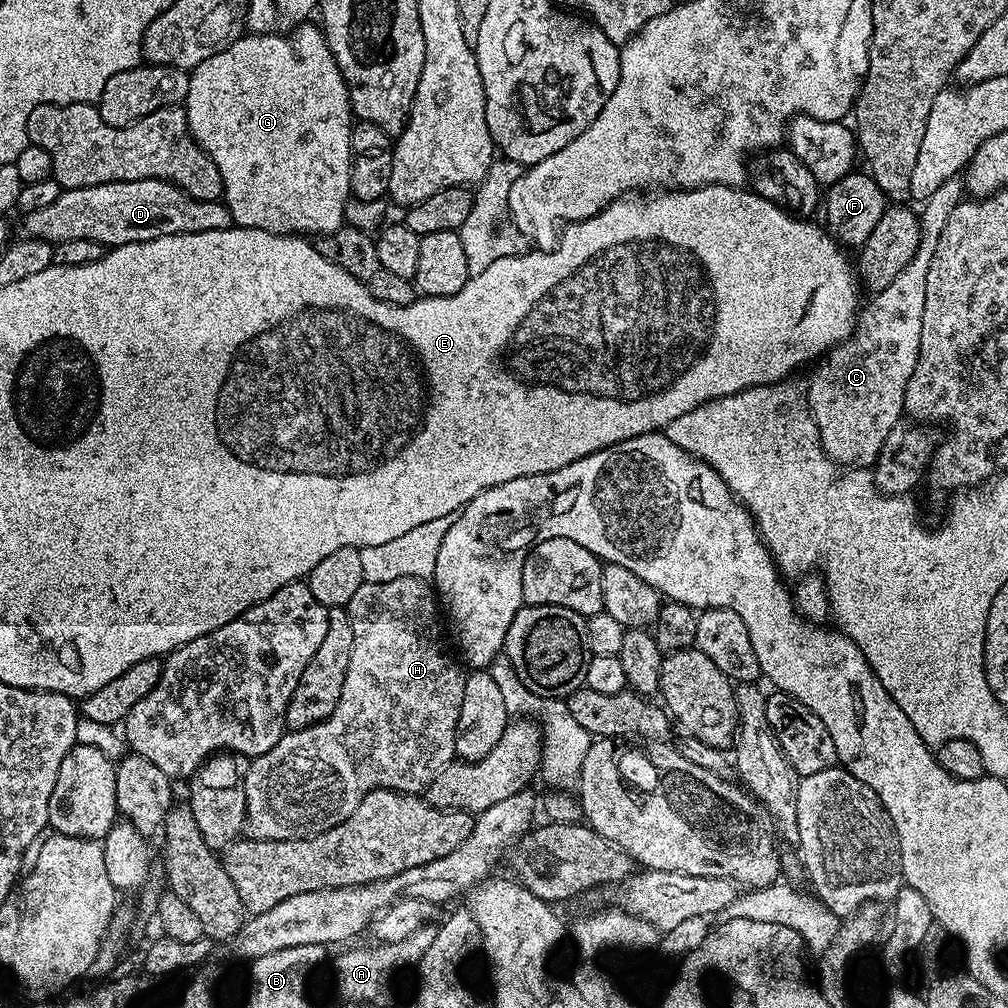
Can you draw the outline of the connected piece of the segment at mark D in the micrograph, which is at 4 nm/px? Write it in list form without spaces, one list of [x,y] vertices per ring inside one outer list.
[[[123,180],[85,188],[69,188],[61,191],[60,196],[50,202],[50,206],[25,212],[22,219],[25,237],[46,240],[53,246],[74,238],[115,246],[174,234],[233,227],[230,210],[220,200],[190,198],[190,194],[164,180]]]

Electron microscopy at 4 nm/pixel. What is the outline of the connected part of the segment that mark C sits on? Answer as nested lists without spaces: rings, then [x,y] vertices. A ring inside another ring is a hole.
[[[955,176],[946,178],[946,182],[942,182],[942,186],[938,186],[938,190],[934,190],[934,194],[923,201],[921,208],[924,209],[919,209],[918,212],[920,237],[918,250],[914,250],[914,258],[906,262],[906,267],[895,276],[890,286],[875,293],[871,297],[872,301],[869,304],[867,301],[859,309],[851,334],[836,347],[828,349],[823,359],[811,369],[812,381],[806,384],[808,407],[812,409],[812,416],[816,419],[824,453],[837,465],[857,468],[875,465],[882,450],[882,442],[886,442],[886,434],[890,434],[890,430],[894,430],[894,426],[905,415],[906,382],[910,382],[910,374],[914,374],[922,342],[922,314],[926,310],[926,278],[930,275],[930,262],[934,259],[934,250],[938,250],[938,238],[942,238],[942,230],[946,227],[950,214],[958,210],[960,201],[965,196],[963,179]]]

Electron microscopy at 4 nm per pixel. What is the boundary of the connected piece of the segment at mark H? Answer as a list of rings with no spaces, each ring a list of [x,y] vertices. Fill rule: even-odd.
[[[394,578],[394,582],[378,582],[377,584],[366,582],[362,586],[358,586],[354,598],[350,598],[346,607],[350,622],[354,626],[354,650],[350,650],[350,666],[346,666],[346,682],[342,682],[342,694],[338,706],[334,706],[332,713],[314,726],[285,731],[283,738],[273,748],[266,750],[266,754],[255,757],[249,763],[244,779],[244,785],[246,786],[244,827],[247,839],[301,840],[307,836],[317,836],[334,826],[338,826],[338,822],[346,822],[346,818],[350,818],[350,814],[354,814],[354,810],[358,810],[362,798],[366,798],[366,794],[370,794],[374,790],[388,788],[391,792],[423,793],[429,782],[445,766],[457,759],[456,729],[458,728],[458,714],[462,710],[462,694],[464,693],[466,672],[458,663],[457,657],[453,653],[452,657],[444,649],[444,640],[440,637],[442,616],[438,611],[438,600],[433,589],[425,581],[418,578]]]

